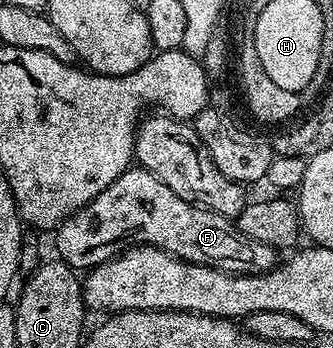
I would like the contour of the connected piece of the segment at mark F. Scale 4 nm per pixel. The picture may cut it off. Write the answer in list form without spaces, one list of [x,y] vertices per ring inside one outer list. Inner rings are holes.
[[[140,167],[126,169],[123,175],[119,175],[119,179],[115,179],[115,183],[111,183],[111,187],[107,187],[107,191],[99,191],[99,195],[91,199],[91,203],[87,203],[82,209],[65,218],[63,224],[57,226],[55,236],[57,236],[56,256],[78,271],[94,269],[96,265],[102,265],[104,261],[117,257],[126,246],[134,245],[154,245],[184,261],[214,265],[216,269],[221,269],[225,273],[266,273],[279,261],[278,250],[274,246],[262,241],[252,241],[250,237],[239,232],[230,218],[205,209],[201,205],[193,205],[189,201],[179,199],[179,195],[175,195],[175,191],[167,187],[167,183],[163,183],[153,173]]]

